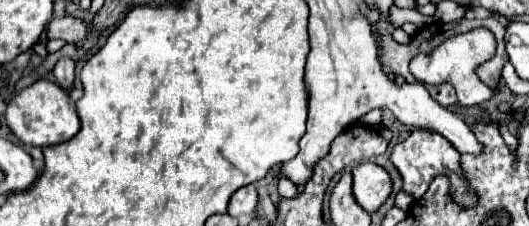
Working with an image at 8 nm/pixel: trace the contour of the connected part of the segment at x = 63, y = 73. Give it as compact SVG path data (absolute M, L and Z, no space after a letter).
M60 59L54 67L54 77L56 77L56 83L62 87L62 89L72 89L74 85L74 79L76 79L76 73L74 73L74 61L72 59Z

